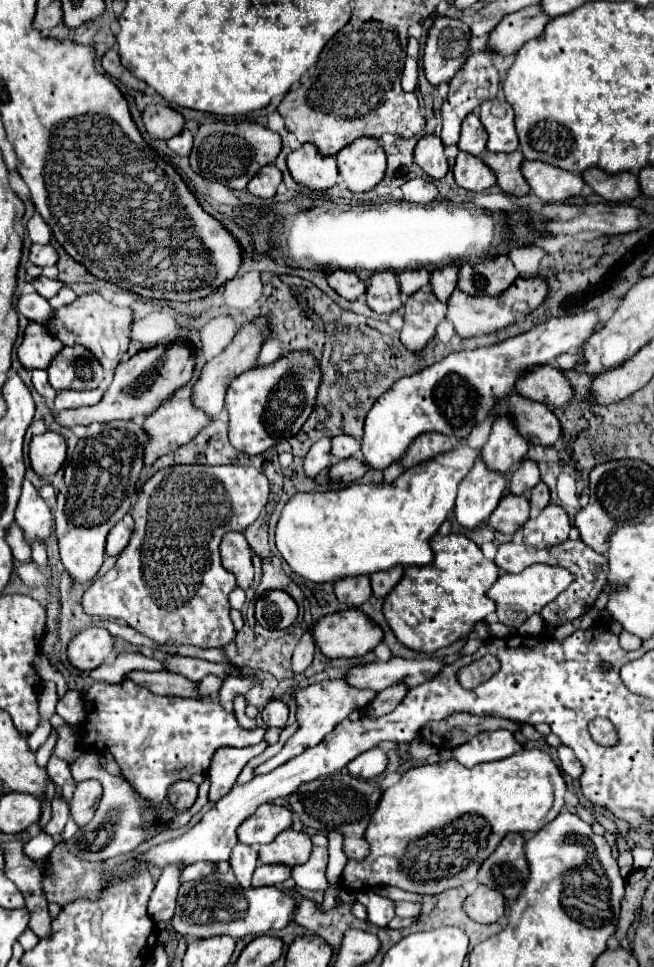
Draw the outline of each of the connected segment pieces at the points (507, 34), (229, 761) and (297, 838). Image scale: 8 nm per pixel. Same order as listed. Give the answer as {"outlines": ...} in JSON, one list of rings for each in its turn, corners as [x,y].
{"outlines":[[[[537,5],[525,7],[517,13],[509,13],[501,19],[501,23],[489,33],[487,45],[493,53],[507,57],[521,49],[521,45],[529,39],[535,39],[541,35],[545,23],[549,17],[541,15]]],[[[263,739],[257,745],[249,745],[249,747],[241,747],[241,749],[219,749],[213,755],[213,761],[209,767],[209,781],[211,781],[209,801],[217,803],[221,797],[225,797],[233,789],[233,785],[235,785],[241,769],[247,765],[247,761],[261,755],[267,747],[269,747],[269,743]]],[[[285,829],[285,833],[279,833],[277,839],[259,847],[259,861],[285,863],[289,867],[295,867],[295,865],[307,863],[311,849],[313,849],[313,843],[307,833]]]]}

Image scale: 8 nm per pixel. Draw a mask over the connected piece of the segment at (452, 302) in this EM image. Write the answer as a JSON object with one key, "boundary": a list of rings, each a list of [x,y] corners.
{"boundary":[[[531,277],[531,279],[517,279],[507,291],[503,291],[499,297],[491,297],[491,295],[467,295],[461,289],[455,289],[447,301],[449,309],[447,309],[447,319],[455,325],[455,331],[461,337],[477,337],[477,335],[485,335],[485,333],[493,333],[499,331],[507,325],[511,325],[517,317],[517,313],[521,311],[521,315],[527,315],[531,311],[535,311],[547,297],[547,281],[541,277]]]}

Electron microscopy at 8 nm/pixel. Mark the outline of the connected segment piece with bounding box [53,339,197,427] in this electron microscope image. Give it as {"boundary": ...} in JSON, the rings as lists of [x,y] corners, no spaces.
{"boundary":[[[181,339],[137,351],[133,357],[129,357],[129,361],[123,361],[117,365],[115,377],[97,405],[57,411],[53,413],[53,417],[63,427],[75,427],[75,425],[91,425],[95,421],[97,423],[107,423],[115,419],[129,421],[137,415],[149,415],[161,403],[169,401],[175,395],[175,391],[187,385],[187,381],[193,377],[193,371],[195,371],[195,359],[197,359],[195,349]]]}

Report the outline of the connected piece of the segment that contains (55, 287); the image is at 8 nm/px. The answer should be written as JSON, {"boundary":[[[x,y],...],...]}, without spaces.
{"boundary":[[[35,277],[35,279],[31,281],[31,285],[33,285],[35,291],[37,291],[41,297],[45,297],[45,299],[57,295],[57,291],[63,287],[61,281],[57,281],[57,279],[47,279],[47,277]]]}

